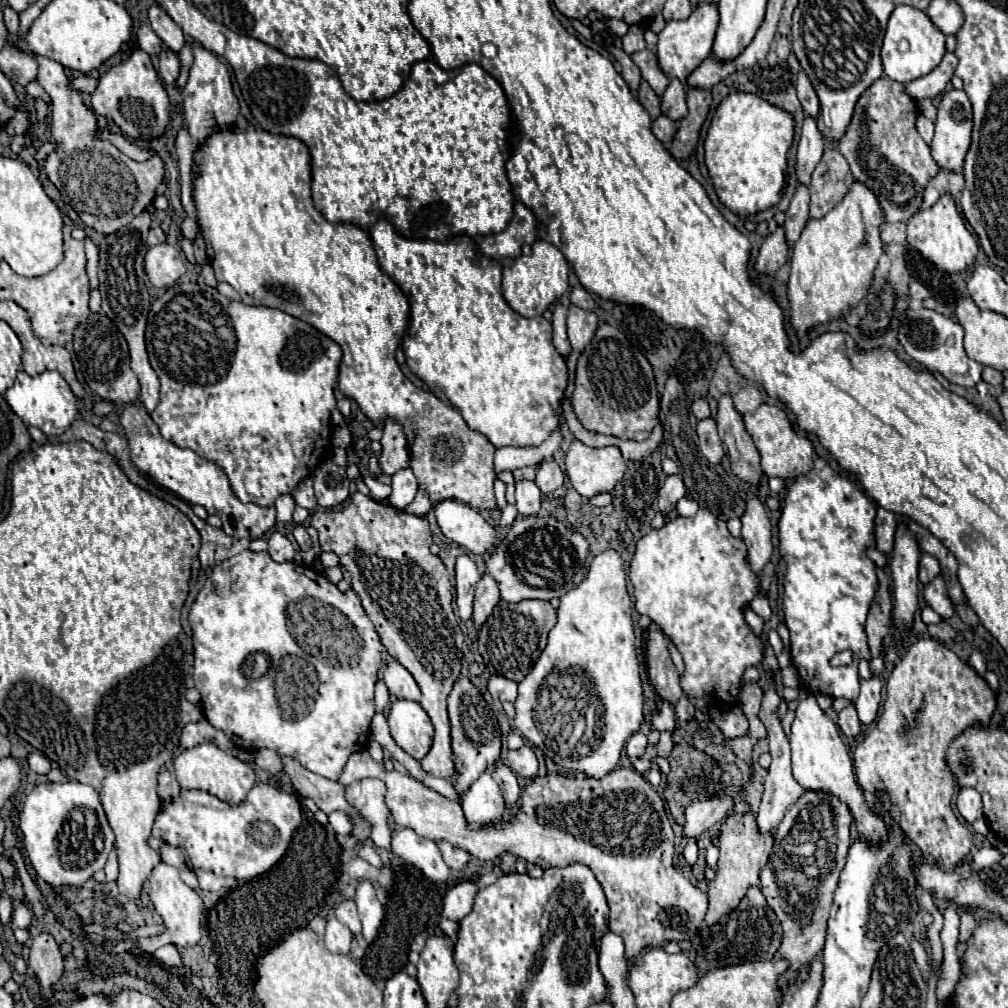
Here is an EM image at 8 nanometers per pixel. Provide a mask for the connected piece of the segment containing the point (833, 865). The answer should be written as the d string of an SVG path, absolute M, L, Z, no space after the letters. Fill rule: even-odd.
M806 791L786 811L776 829L770 861L760 871L760 887L784 929L780 955L790 961L790 969L780 977L780 985L790 981L794 971L812 961L824 947L826 921L850 847L850 827L852 815L844 803L840 803L834 795ZM802 843L816 845L814 865L806 865L806 861L796 865L796 847Z

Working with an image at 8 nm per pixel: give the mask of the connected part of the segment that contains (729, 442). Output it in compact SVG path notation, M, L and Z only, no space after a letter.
M722 395L718 401L716 425L722 437L726 455L730 457L730 467L734 475L748 481L750 485L758 485L762 479L760 455L742 423L742 415L734 409L730 395Z

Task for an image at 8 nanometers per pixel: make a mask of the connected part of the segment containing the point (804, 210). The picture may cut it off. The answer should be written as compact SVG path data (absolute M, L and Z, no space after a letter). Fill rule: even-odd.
M800 185L790 201L790 207L786 211L786 221L784 221L784 229L786 229L786 243L794 245L804 229L804 225L808 223L808 205L810 205L810 197L808 197L808 189L804 185Z

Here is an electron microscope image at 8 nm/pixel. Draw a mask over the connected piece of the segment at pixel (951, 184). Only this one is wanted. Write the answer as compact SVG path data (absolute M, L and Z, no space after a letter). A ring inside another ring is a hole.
M940 169L938 175L934 179L930 179L930 183L926 185L920 209L924 211L924 209L932 207L940 199L940 195L944 195L944 193L950 193L954 199L958 199L962 193L962 187L964 187L964 175Z

